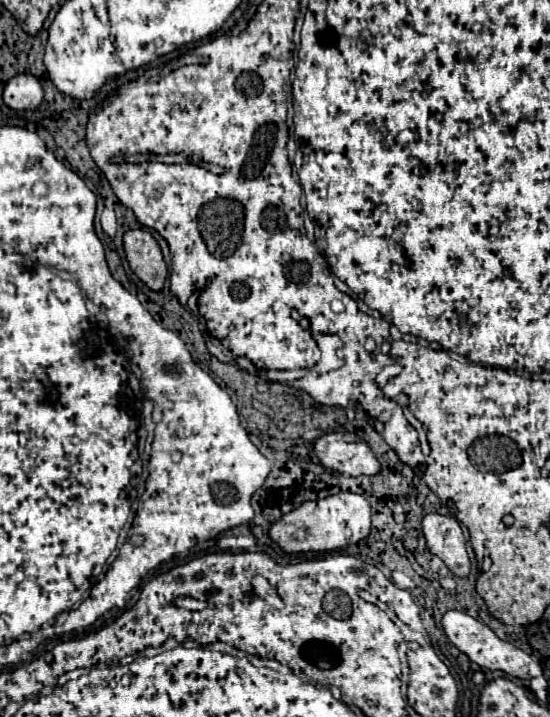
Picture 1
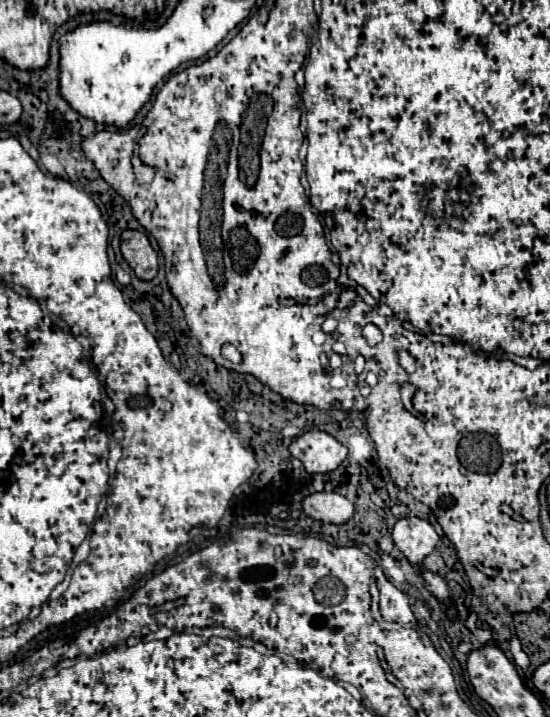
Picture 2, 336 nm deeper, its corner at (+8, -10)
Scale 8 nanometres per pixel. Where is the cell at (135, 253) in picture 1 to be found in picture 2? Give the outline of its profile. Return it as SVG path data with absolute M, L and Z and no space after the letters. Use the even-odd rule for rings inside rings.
M123 231L121 253L135 275L143 281L151 281L159 271L157 253L153 251L149 239L141 231Z

